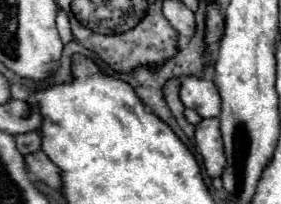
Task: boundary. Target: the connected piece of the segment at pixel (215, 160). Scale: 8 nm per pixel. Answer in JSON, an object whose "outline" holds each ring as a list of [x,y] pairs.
{"outline":[[[206,118],[200,124],[196,124],[196,148],[204,158],[208,176],[210,178],[220,176],[222,168],[226,164],[226,158],[224,158],[224,146],[222,146],[218,118]]]}

